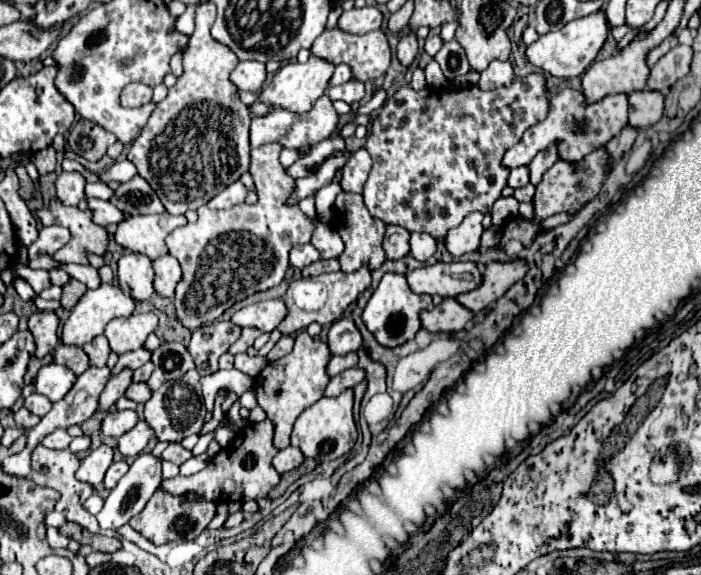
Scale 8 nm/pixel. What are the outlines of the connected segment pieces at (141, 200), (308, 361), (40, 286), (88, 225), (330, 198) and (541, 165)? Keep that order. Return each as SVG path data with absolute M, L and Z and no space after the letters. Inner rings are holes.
M210 2L200 4L196 8L196 30L190 36L188 48L182 54L184 74L176 80L172 88L168 88L168 96L160 104L156 104L156 110L152 112L148 124L142 128L136 142L132 142L128 150L126 158L138 168L140 176L134 176L132 180L120 184L110 200L124 216L162 214L164 208L170 214L184 214L190 208L198 210L216 196L214 192L224 190L228 184L236 182L248 170L248 130L252 116L250 108L240 100L238 88L230 82L230 72L238 66L238 58L230 48L218 44L210 36L214 16L216 8ZM182 110L184 120L190 120L190 128L186 128L184 124L184 130L194 130L198 132L198 136L202 136L200 150L196 146L200 140L198 136L156 138ZM234 122L236 126L230 126Z
M300 332L296 336L294 350L280 360L268 362L268 366L256 376L254 380L256 400L258 400L258 406L268 414L268 420L272 420L274 424L274 446L276 448L290 446L290 434L292 434L292 426L296 418L308 406L312 406L324 396L324 390L330 382L330 376L326 372L330 358L332 354L326 342L312 338L308 332Z
M18 263L12 277L13 281L18 277L24 278L34 288L36 294L40 294L44 288L50 286L50 274L46 270L33 270L25 263Z
M54 200L50 208L42 208L36 212L36 218L44 224L60 224L72 232L72 240L54 254L58 262L74 262L74 264L88 264L86 252L104 254L108 234L102 226L92 222L90 210L78 210L74 206L64 206L60 200Z
M330 182L326 188L316 192L316 212L322 218L322 222L328 222L330 216L334 214L334 198L340 192L340 184L338 182Z
M546 148L546 150L538 152L538 156L534 156L534 160L528 164L528 168L530 168L530 182L532 182L532 184L538 184L540 178L542 178L542 174L544 174L558 158L560 158L560 156L558 156L558 152L554 152L554 148Z

